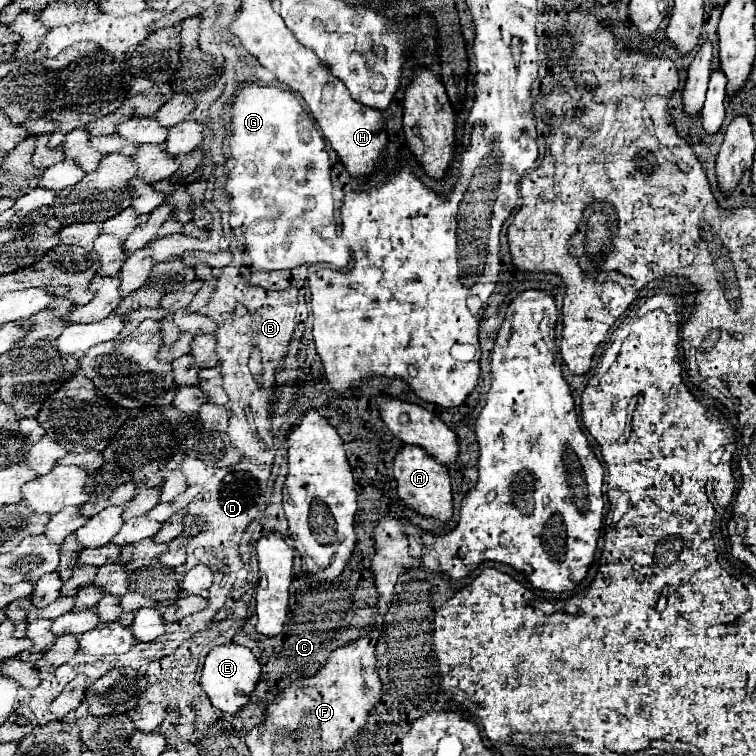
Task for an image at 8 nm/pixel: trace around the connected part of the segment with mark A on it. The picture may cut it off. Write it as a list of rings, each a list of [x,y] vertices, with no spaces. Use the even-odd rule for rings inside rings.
[[[403,445],[403,449],[399,449],[393,467],[395,467],[397,493],[399,493],[399,499],[405,503],[405,507],[413,509],[423,517],[435,517],[441,523],[451,521],[453,497],[451,497],[451,479],[449,479],[447,467],[439,465],[423,449],[411,447],[411,445]]]

